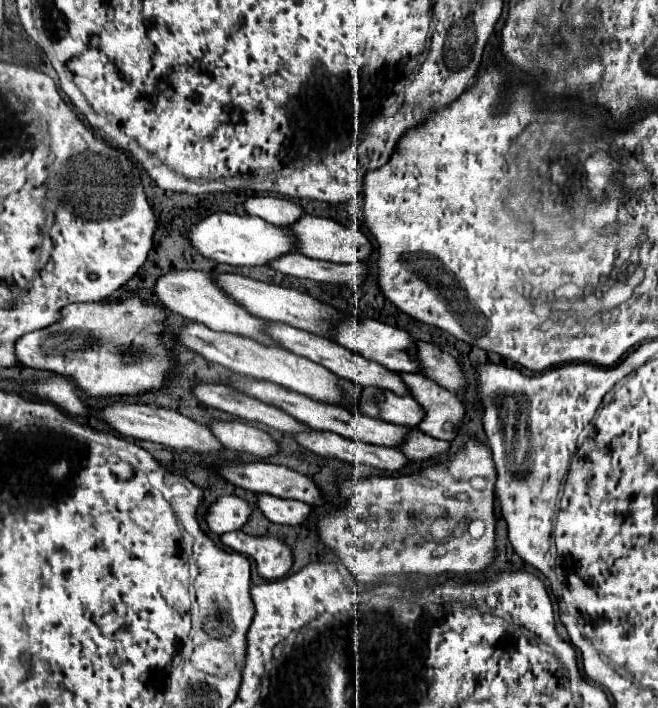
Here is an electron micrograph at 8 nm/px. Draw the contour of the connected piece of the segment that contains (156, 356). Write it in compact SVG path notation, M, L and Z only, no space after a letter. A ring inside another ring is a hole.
M124 298L118 302L90 302L90 304L70 304L60 310L60 320L44 330L34 330L24 334L16 342L16 358L20 364L40 370L50 370L60 376L76 380L76 386L90 396L124 396L140 394L154 388L162 388L166 374L172 370L172 354L164 352L158 336L164 332L164 312L160 306L148 304L140 298Z

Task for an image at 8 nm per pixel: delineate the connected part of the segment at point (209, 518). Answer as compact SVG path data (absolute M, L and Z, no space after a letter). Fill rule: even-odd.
M220 496L216 502L208 506L204 520L214 534L224 534L232 530L240 530L252 514L248 502L238 496Z

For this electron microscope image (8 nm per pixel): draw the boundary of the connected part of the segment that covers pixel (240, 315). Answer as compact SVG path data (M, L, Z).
M172 270L172 272L166 272L166 274L156 278L154 294L162 302L162 306L166 306L170 312L180 314L180 316L184 316L188 320L194 320L194 322L202 322L208 328L216 330L216 332L232 332L232 334L254 338L262 344L270 344L270 346L276 344L274 340L270 340L264 334L264 320L252 316L240 304L236 304L224 292L220 292L220 288L216 288L214 280L212 280L212 276L206 274L206 272L200 272L200 270Z

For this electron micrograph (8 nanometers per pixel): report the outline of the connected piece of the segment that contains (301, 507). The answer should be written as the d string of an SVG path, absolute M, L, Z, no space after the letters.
M258 494L256 496L256 506L260 512L276 524L302 524L304 518L310 514L310 506L300 502L300 500L284 500L276 498L272 494Z

